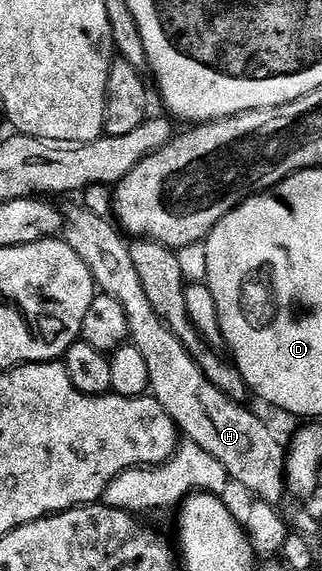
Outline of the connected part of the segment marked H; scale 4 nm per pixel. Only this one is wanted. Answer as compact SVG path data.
M78 207L78 209L66 209L64 213L64 220L62 223L62 229L60 232L61 240L68 243L68 247L72 247L72 251L76 251L76 255L80 255L80 259L84 259L84 267L88 267L88 271L92 275L95 286L105 296L116 299L116 303L120 303L120 307L124 311L126 316L126 328L128 330L129 340L132 345L139 349L140 355L144 357L145 366L148 367L148 379L150 380L149 392L154 398L160 403L160 407L164 407L164 411L172 420L174 424L178 426L178 432L189 444L195 445L196 447L204 447L204 451L208 451L208 455L212 455L212 459L220 459L220 463L225 467L226 472L230 475L231 481L239 481L242 483L248 491L250 491L254 497L258 498L259 501L266 502L270 506L277 506L279 504L278 500L282 496L286 497L288 490L286 485L286 461L287 461L287 450L283 448L280 443L276 443L271 433L268 432L267 428L264 427L264 423L260 421L251 413L251 410L247 408L245 404L233 401L228 395L224 395L224 391L220 391L217 387L207 379L204 375L204 371L200 371L200 367L192 359L192 355L186 350L185 347L180 343L180 339L176 339L176 335L171 329L160 319L160 315L156 315L156 311L152 307L152 303L148 303L148 294L144 291L144 283L140 283L140 275L136 275L136 266L132 264L132 255L130 254L130 246L128 244L127 238L123 236L120 232L119 226L115 224L109 216L101 217L100 214L96 213L93 208Z

